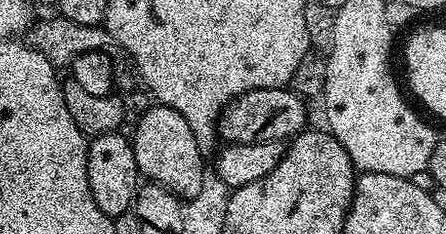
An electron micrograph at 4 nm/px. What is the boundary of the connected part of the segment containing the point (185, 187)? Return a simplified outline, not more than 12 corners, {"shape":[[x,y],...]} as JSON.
{"shape":[[154,105],[130,136],[144,180],[200,193],[203,150],[177,109]]}

